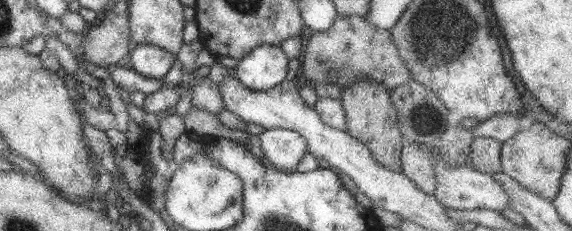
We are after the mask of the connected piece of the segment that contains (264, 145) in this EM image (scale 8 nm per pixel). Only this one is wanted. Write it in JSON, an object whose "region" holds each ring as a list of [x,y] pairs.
{"region":[[[264,129],[257,136],[264,162],[276,169],[294,172],[298,161],[307,152],[304,138],[289,129]]]}

